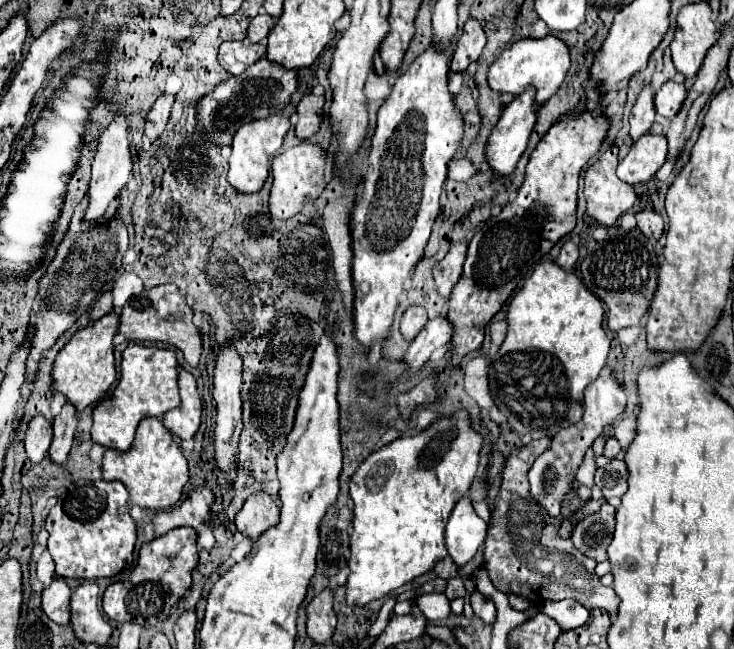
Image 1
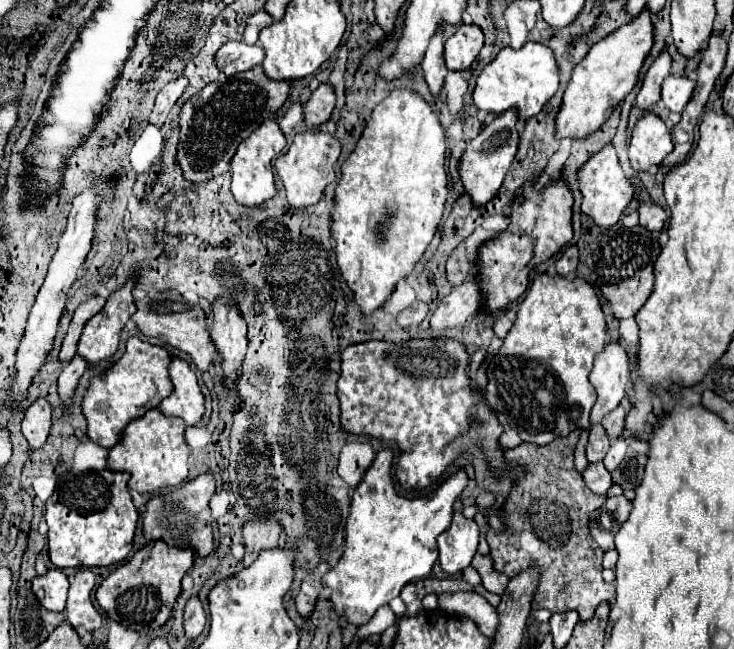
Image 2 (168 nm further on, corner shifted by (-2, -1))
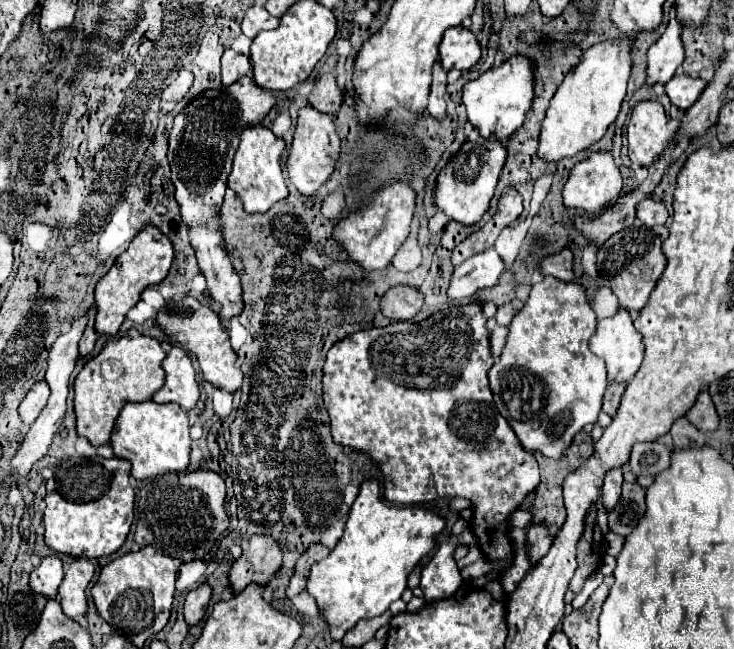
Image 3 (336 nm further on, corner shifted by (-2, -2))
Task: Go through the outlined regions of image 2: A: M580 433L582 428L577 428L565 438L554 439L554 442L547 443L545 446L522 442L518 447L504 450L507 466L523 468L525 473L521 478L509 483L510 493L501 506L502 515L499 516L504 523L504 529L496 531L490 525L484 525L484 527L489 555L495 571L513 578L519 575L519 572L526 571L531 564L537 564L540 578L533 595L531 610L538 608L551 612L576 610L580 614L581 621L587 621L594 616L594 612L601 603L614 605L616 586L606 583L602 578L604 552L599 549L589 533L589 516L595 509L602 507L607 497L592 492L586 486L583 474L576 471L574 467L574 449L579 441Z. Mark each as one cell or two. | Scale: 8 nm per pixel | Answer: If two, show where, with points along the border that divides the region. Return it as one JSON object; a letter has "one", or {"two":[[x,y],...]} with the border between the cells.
{"A":"one"}

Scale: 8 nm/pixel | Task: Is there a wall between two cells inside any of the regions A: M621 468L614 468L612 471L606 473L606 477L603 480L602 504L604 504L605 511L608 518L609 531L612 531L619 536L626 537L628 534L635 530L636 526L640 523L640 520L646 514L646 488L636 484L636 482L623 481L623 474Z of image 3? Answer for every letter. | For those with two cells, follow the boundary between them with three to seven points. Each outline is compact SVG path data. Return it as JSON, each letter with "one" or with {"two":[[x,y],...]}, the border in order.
{"A":{"two":[[623,481],[619,499],[615,507],[607,513]]}}

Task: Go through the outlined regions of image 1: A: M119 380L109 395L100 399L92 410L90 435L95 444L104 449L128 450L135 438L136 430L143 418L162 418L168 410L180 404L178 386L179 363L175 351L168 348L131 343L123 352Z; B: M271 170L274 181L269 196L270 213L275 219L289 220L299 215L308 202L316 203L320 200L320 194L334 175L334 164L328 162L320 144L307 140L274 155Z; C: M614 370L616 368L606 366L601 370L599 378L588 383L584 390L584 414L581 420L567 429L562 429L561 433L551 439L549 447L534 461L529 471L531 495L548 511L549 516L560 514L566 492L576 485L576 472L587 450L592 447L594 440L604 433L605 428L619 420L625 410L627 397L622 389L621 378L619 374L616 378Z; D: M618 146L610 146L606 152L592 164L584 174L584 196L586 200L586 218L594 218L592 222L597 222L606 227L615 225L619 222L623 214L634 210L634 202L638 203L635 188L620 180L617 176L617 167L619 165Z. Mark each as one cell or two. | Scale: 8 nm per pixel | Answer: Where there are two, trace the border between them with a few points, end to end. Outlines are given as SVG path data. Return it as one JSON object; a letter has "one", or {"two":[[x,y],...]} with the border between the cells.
{"A":"one","B":"one","C":"one","D":"one"}

